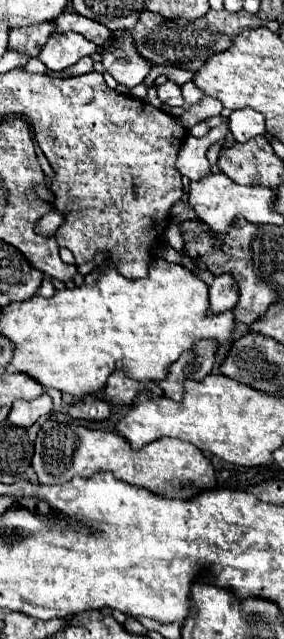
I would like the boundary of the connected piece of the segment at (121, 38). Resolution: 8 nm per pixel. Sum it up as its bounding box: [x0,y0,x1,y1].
[101,32,151,88]

